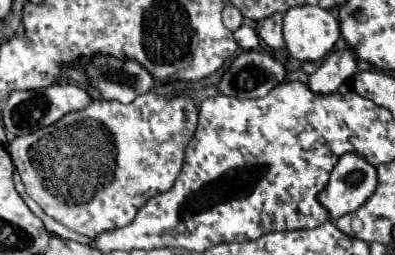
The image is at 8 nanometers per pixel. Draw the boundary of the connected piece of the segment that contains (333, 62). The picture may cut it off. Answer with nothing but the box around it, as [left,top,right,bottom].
[307,48,357,96]

